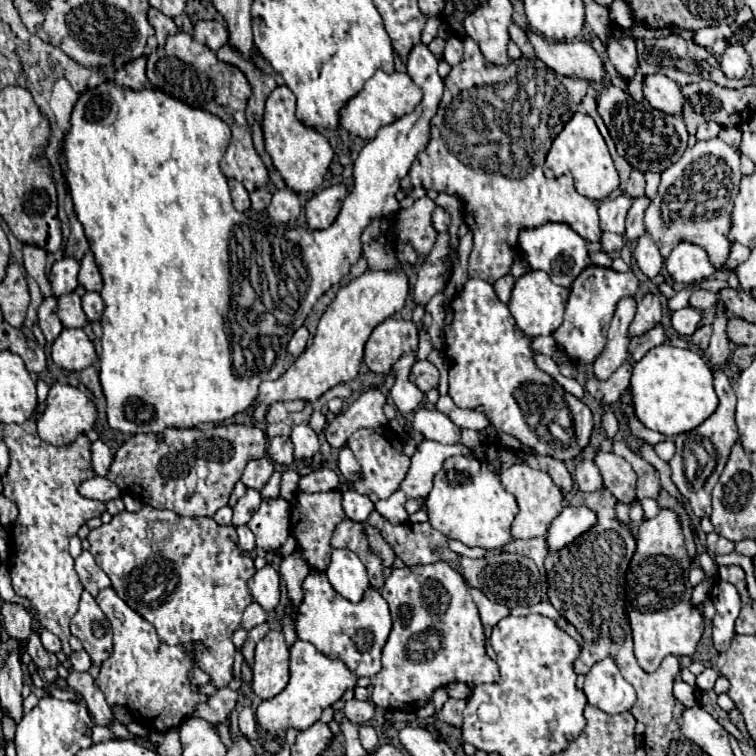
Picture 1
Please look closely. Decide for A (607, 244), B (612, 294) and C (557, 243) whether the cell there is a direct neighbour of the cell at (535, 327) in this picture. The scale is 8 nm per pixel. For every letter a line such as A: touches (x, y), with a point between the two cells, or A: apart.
A: apart
B: touches (564, 313)
C: touches (550, 278)

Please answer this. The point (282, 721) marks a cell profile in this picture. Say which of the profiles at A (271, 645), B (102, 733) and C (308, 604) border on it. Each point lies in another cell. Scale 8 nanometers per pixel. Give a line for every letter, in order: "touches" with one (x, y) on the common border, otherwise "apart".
A: touches (287, 681)
B: apart
C: touches (329, 656)

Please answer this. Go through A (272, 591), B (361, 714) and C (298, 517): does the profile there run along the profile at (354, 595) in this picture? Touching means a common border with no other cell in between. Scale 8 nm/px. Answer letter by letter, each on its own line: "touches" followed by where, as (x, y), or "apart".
A: apart
B: apart
C: touches (330, 561)

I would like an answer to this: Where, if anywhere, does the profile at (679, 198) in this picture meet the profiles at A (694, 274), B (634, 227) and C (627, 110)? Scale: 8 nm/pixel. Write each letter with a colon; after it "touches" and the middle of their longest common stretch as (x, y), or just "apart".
A: touches (701, 248)
B: touches (644, 216)
C: touches (675, 161)

